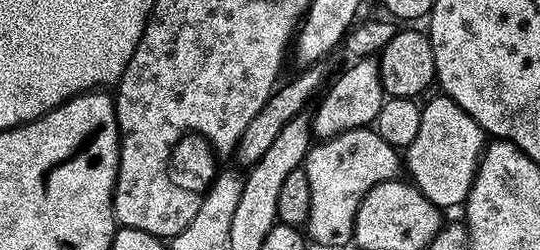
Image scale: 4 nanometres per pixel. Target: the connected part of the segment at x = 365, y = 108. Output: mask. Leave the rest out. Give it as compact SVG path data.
M376 57L361 58L346 67L346 70L337 79L335 79L336 77L332 79L333 87L331 87L331 82L328 89L320 95L322 98L321 103L317 106L317 111L312 111L311 130L318 139L324 140L348 130L372 127L376 123L381 106L387 100L381 83L381 63Z

